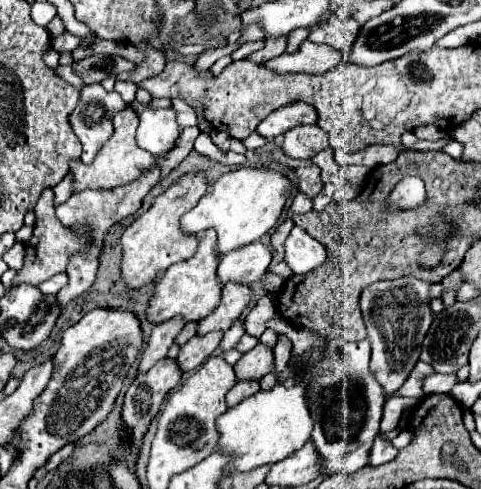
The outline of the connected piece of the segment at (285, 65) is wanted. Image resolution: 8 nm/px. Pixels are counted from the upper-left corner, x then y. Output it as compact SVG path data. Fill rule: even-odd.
M304 40L300 48L292 54L284 52L268 62L264 66L268 70L274 70L276 74L294 74L294 72L306 72L306 74L324 74L332 68L336 68L342 62L342 52L334 50L330 46L318 46L310 40Z

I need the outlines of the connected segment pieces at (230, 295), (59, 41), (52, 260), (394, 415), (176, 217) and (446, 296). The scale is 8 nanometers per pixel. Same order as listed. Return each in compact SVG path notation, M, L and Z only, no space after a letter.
M226 282L222 288L222 302L216 310L198 322L198 334L206 334L212 330L228 330L240 314L246 310L254 292L250 286L242 286L240 282Z
M65 32L64 34L52 39L52 47L55 51L62 52L71 52L76 48L84 48L88 44L92 42L92 38L90 36L85 36L84 38L80 38L76 35L73 35L69 32Z
M44 190L40 200L34 206L36 212L36 224L34 224L34 236L30 238L30 242L26 242L26 260L24 260L24 268L18 272L18 276L14 278L14 284L26 282L26 284L40 284L44 280L50 280L54 274L64 272L68 266L68 260L78 252L78 250L86 250L86 238L78 238L78 234L74 234L74 230L66 230L66 226L62 226L54 214L54 190Z
M392 396L386 400L384 404L384 412L382 412L382 426L380 426L380 432L390 432L398 426L400 422L400 416L402 416L402 410L404 408L414 409L420 399L408 398L402 396Z
M186 172L170 188L166 188L162 194L154 198L150 210L146 210L126 228L126 232L122 234L122 248L124 248L122 276L130 288L140 288L156 280L168 266L186 260L194 254L200 236L194 234L194 238L190 238L188 234L182 234L180 218L184 212L196 206L196 202L206 194L206 190L208 180L204 172Z
M456 269L451 272L441 283L445 287L445 292L442 296L444 308L448 308L448 306L456 302L457 290L464 283L460 270Z

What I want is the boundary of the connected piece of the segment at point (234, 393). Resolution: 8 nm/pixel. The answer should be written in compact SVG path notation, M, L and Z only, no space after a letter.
M236 382L236 386L226 394L226 402L228 402L228 406L236 406L242 398L246 398L258 390L260 390L258 382Z

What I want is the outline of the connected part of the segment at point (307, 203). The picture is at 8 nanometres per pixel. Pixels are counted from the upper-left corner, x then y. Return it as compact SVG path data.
M298 192L296 198L294 198L294 202L292 202L292 206L290 206L290 210L292 210L294 214L306 214L306 212L312 210L312 200L310 200L306 194Z

